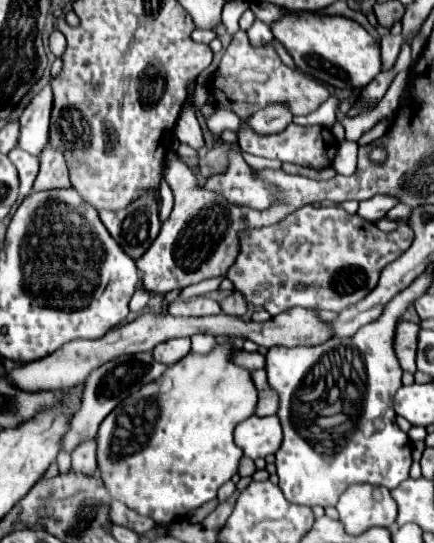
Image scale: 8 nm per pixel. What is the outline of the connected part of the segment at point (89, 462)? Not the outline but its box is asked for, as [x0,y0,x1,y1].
[72,440,96,474]

